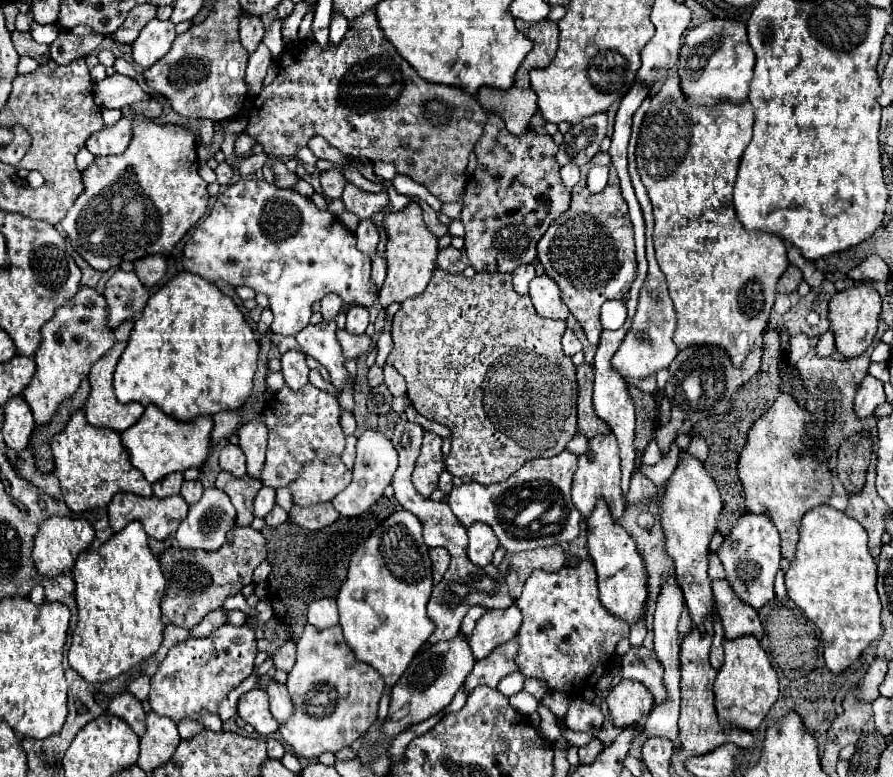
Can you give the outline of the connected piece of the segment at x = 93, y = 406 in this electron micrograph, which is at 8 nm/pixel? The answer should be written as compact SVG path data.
M127 319L123 321L117 329L115 329L115 337L117 337L117 343L113 349L109 349L109 353L105 353L93 367L91 367L91 373L89 373L89 383L91 383L91 395L87 399L87 405L85 405L85 417L91 425L95 427L107 427L107 429L113 429L117 433L123 433L125 429L129 429L133 423L139 421L141 413L143 413L143 405L139 403L119 403L115 393L113 393L113 385L111 385L111 379L113 379L113 373L115 373L115 365L121 357L121 353L125 351L127 347L127 341L129 341L129 335L133 331L133 319Z

